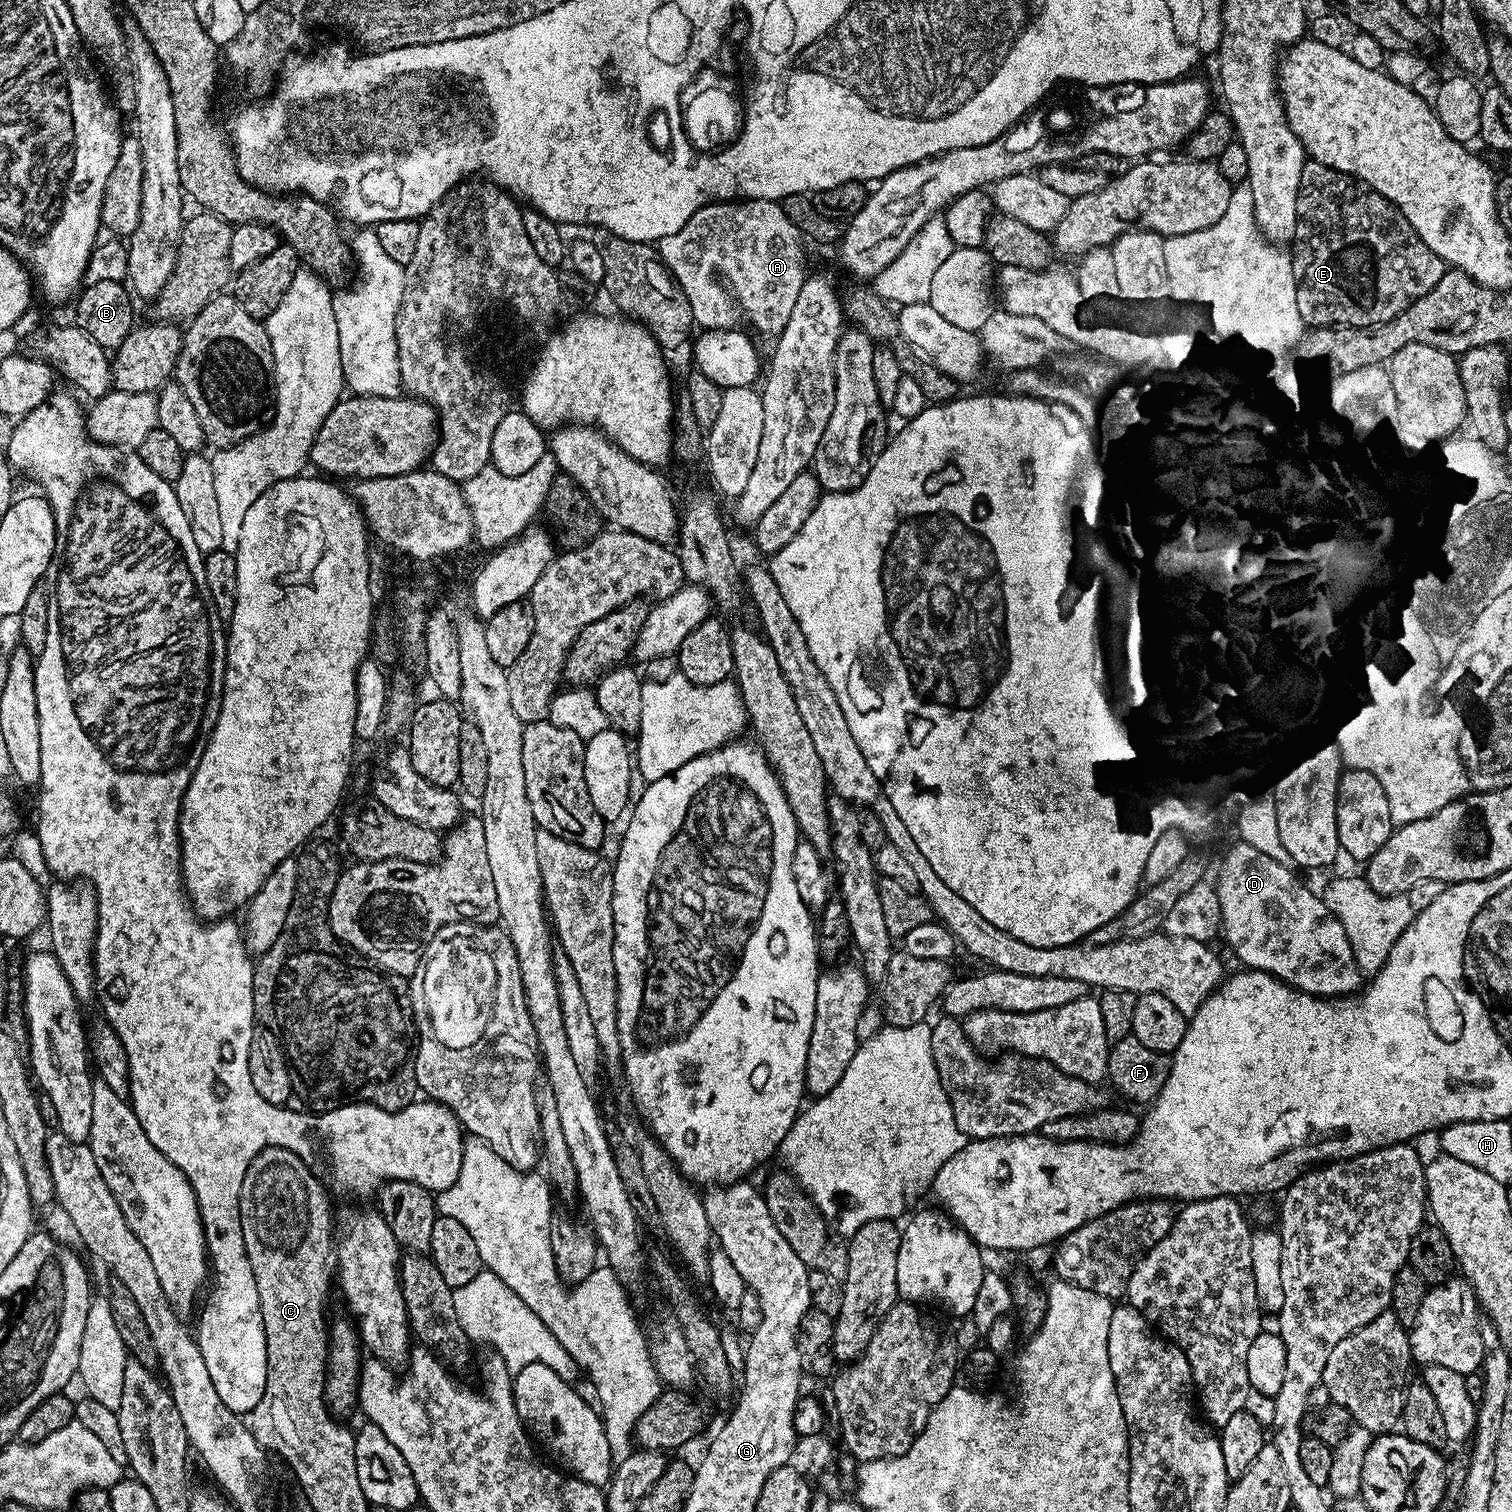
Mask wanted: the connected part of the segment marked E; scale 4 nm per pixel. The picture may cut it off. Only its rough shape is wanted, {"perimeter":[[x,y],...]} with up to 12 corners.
{"perimeter":[[1305,159],[1305,325],[1390,322],[1446,271],[1367,182]]}

